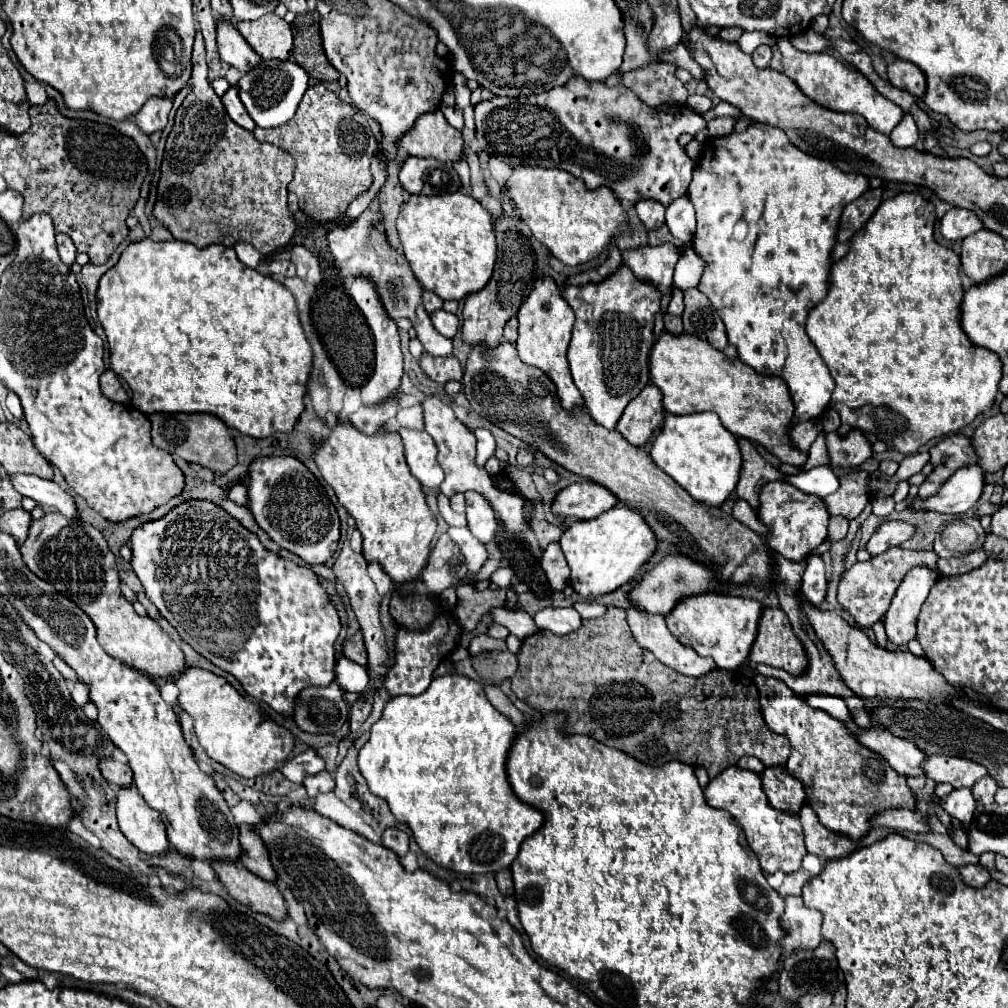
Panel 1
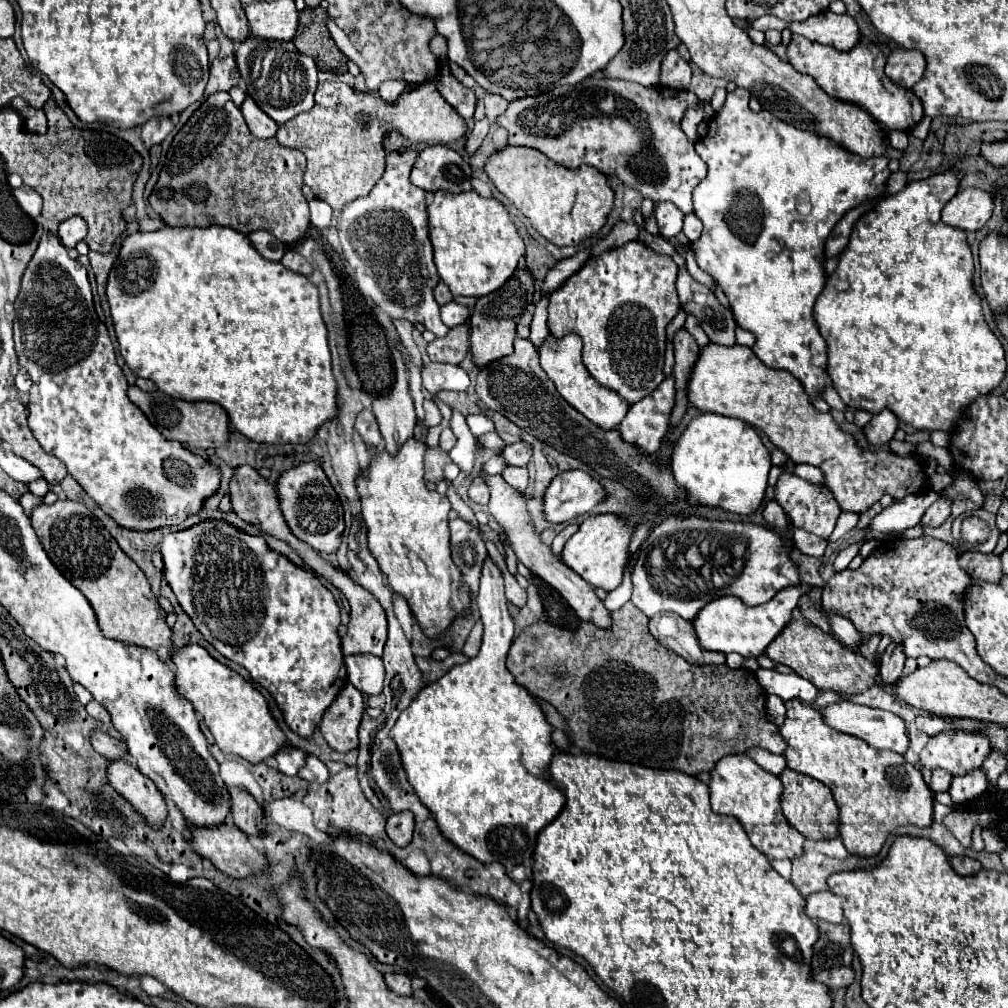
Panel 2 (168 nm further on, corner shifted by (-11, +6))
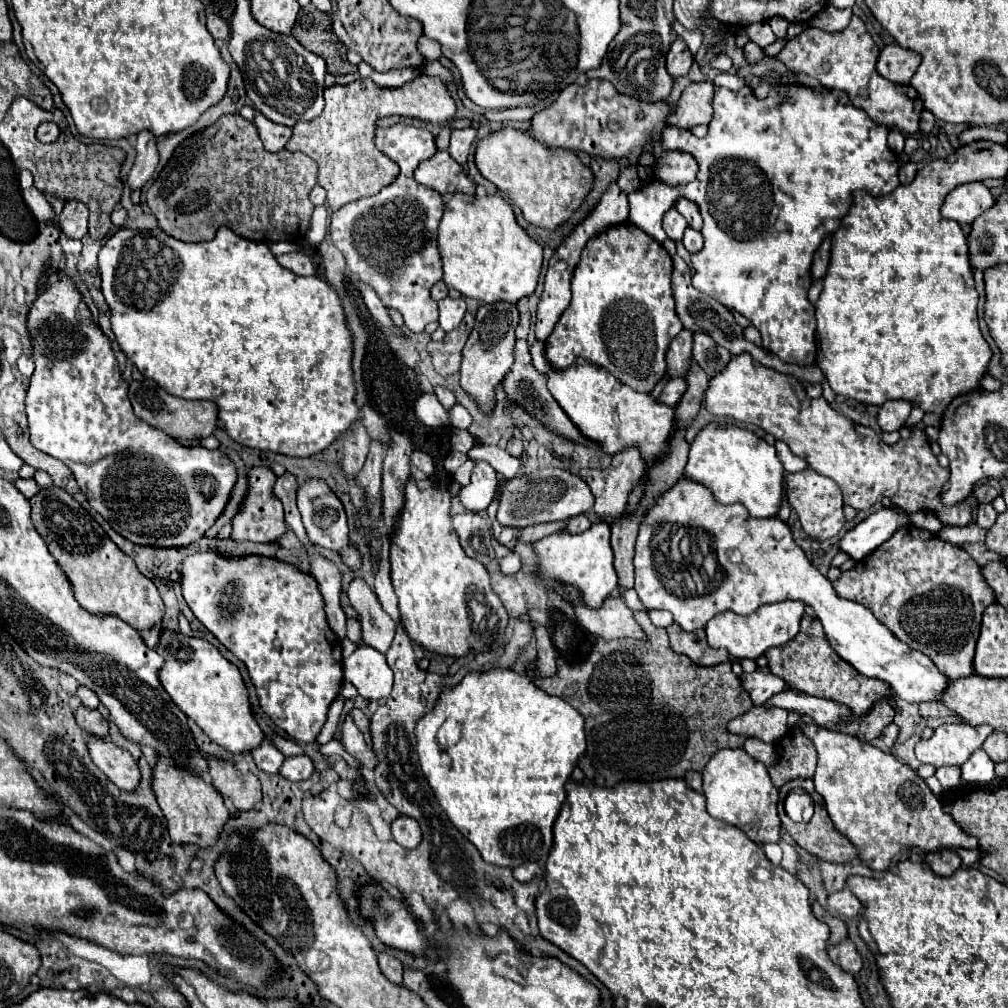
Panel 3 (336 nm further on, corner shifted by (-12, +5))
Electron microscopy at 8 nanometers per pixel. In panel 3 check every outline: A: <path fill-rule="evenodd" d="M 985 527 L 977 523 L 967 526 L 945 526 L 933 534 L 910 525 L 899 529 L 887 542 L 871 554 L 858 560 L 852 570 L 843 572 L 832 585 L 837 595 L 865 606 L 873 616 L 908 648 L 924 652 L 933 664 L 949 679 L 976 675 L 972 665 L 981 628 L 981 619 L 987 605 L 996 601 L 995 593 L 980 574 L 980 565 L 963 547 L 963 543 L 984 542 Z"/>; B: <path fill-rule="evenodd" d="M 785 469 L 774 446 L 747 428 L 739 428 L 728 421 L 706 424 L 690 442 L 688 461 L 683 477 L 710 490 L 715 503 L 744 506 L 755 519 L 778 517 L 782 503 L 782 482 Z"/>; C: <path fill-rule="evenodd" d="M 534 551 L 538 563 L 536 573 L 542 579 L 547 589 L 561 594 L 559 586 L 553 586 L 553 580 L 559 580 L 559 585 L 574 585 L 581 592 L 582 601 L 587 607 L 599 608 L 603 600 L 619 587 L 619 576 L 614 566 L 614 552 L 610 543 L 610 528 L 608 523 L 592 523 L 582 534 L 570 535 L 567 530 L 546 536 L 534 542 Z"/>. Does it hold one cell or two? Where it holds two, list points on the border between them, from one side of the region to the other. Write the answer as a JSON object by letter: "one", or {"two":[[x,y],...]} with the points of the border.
{"A":{"two":[[935,534],[944,541],[952,542],[959,546]]},"B":"one","C":"one"}

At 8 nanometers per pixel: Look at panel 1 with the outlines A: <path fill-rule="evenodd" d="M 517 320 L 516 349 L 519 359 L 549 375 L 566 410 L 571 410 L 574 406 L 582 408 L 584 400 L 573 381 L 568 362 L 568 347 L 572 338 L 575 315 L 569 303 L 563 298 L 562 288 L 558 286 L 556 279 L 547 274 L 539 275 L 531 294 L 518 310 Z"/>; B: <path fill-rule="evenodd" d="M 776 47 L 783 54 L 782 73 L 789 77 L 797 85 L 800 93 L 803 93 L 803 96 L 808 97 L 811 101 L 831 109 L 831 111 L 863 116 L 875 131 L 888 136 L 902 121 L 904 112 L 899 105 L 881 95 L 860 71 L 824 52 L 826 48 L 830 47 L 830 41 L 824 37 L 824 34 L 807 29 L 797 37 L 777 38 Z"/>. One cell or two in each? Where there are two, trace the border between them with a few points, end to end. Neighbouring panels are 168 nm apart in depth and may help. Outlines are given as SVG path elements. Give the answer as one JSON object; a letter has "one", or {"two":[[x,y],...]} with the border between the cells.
{"A":"one","B":{"two":[[790,38],[790,42],[799,50],[823,52]]}}

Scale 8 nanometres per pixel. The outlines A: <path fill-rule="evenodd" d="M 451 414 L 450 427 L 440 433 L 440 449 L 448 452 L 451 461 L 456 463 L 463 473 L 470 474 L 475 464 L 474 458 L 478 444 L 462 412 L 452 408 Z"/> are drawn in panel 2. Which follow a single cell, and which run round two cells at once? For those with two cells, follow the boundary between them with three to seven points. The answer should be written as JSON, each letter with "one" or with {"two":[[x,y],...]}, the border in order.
{"A":{"two":[[449,427],[456,440],[448,452]]}}

